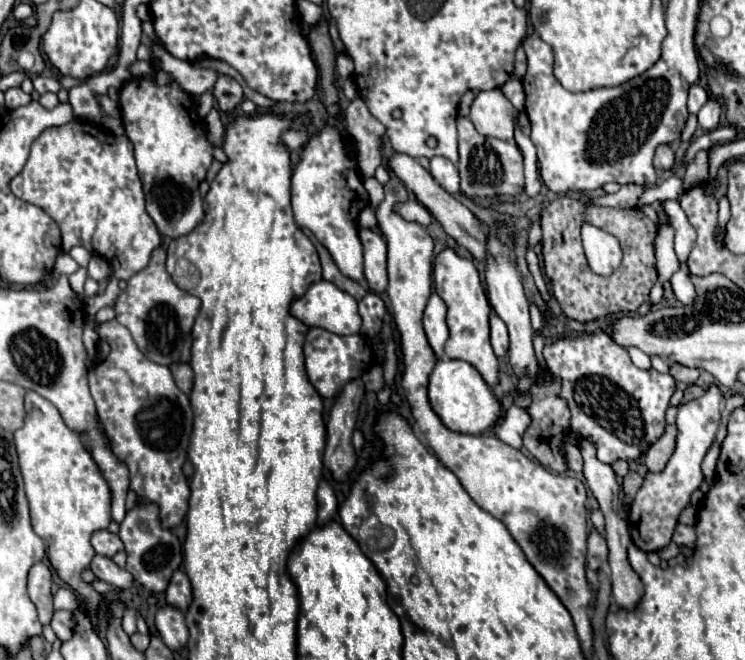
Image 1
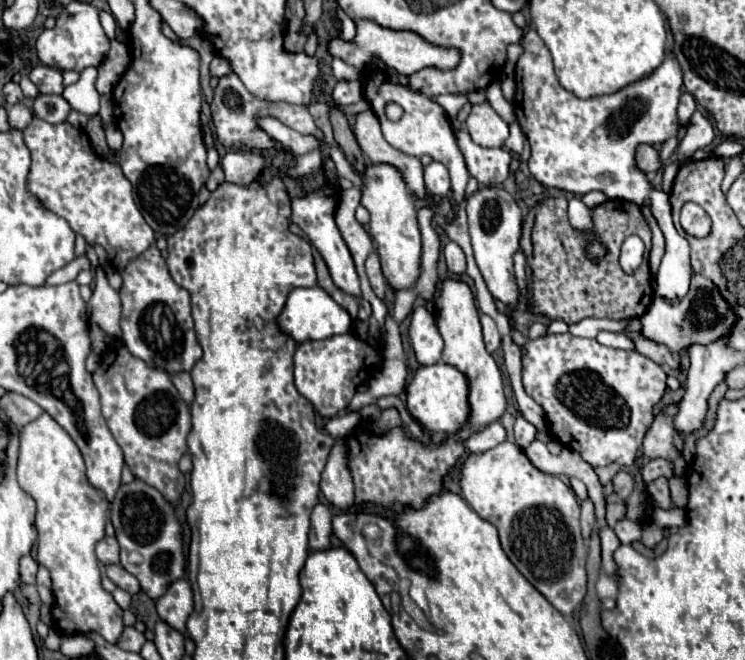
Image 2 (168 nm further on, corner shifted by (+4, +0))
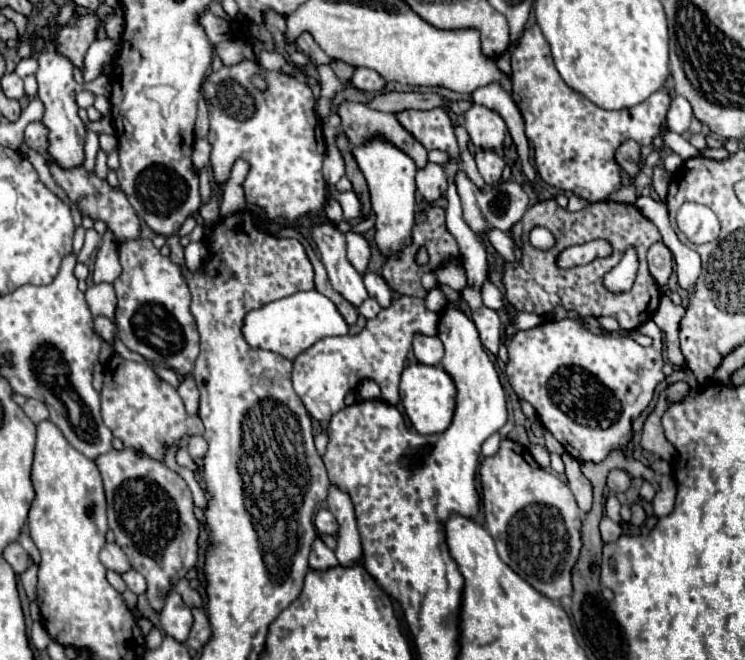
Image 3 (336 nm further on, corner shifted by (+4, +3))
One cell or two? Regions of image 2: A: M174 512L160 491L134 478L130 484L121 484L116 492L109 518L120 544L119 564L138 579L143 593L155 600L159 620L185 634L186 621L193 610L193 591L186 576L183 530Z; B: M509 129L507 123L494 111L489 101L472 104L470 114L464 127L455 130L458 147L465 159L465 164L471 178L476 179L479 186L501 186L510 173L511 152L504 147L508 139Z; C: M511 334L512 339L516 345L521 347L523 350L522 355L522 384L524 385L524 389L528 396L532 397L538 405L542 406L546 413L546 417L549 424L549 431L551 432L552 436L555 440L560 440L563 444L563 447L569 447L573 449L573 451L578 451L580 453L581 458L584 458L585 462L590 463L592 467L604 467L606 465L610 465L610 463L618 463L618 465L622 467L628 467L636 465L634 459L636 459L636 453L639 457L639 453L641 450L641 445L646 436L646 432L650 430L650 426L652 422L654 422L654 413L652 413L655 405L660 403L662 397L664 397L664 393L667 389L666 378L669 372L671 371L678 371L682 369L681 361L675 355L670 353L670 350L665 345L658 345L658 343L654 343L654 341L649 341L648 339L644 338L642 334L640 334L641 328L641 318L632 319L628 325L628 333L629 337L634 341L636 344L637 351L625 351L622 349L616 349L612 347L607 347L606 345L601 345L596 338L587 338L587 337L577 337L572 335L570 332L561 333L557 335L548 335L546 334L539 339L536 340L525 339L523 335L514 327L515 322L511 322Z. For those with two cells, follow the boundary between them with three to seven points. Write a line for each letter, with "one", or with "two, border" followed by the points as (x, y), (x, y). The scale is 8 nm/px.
A: two, border (185, 575), (173, 581), (155, 600)
B: two, border (463, 127), (475, 142), (483, 146), (503, 146)
C: two, border (636, 351), (657, 362), (668, 373)

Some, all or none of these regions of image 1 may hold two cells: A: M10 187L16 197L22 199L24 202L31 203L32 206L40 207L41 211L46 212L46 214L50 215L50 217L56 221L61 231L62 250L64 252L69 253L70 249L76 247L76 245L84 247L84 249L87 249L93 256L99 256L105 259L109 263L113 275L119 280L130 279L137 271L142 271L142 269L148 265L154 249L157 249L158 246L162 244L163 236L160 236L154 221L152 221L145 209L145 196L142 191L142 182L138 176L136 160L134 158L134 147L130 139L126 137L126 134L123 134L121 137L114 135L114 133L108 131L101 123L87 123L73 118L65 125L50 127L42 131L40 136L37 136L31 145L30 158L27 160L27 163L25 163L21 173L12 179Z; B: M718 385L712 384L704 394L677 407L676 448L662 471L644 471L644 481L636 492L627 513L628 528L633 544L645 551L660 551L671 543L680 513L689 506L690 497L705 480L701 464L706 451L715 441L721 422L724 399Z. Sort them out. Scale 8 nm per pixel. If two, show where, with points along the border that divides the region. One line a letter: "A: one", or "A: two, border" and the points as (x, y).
A: one
B: one

